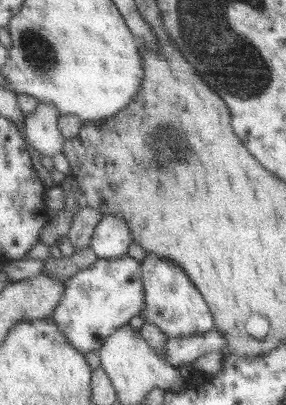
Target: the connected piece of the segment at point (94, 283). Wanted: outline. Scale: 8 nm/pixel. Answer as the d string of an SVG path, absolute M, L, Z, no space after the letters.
M129 255L120 259L100 259L94 267L77 272L67 281L65 297L52 318L83 354L101 351L111 335L146 309L143 275L144 263Z

